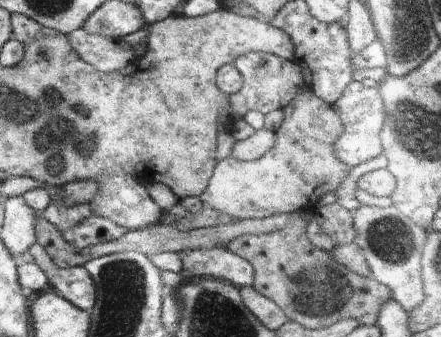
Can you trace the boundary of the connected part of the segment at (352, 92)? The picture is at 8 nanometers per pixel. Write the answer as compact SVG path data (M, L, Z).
M352 80L342 95L332 104L342 121L342 133L334 141L334 155L349 167L370 161L382 154L380 131L384 127L384 103L376 87L367 88L361 82Z

